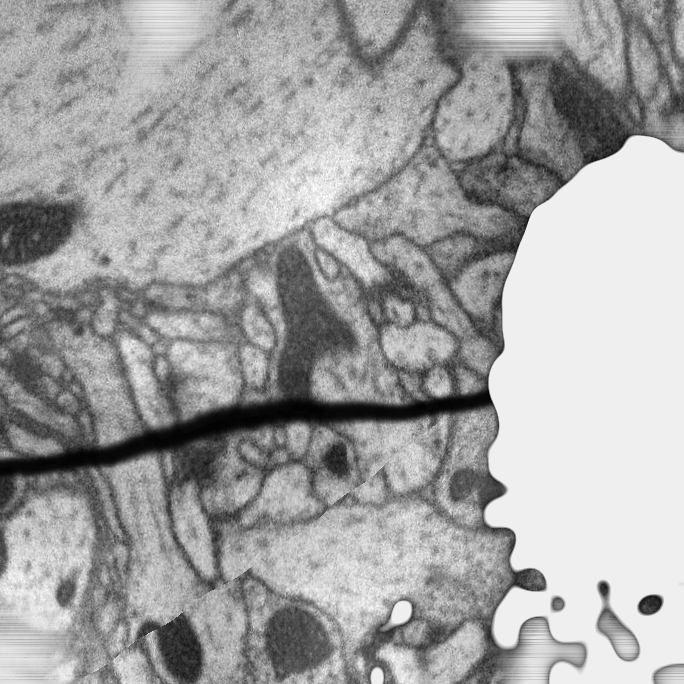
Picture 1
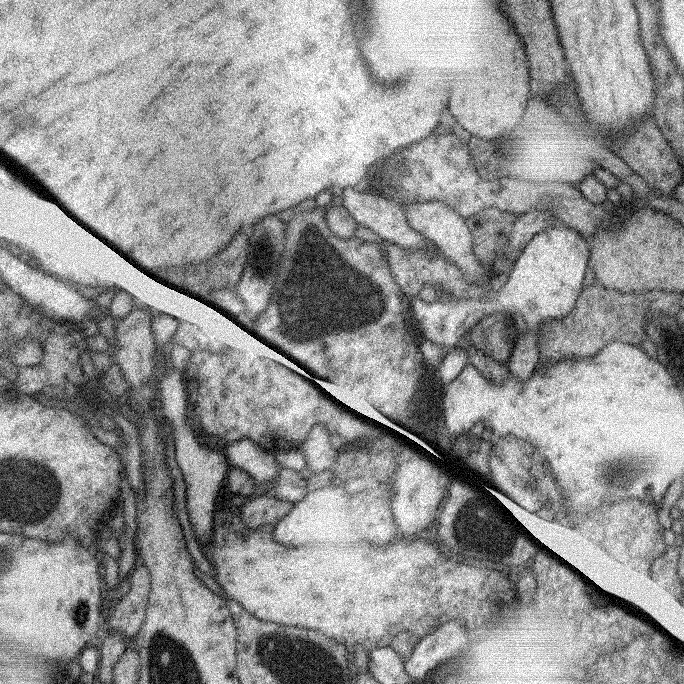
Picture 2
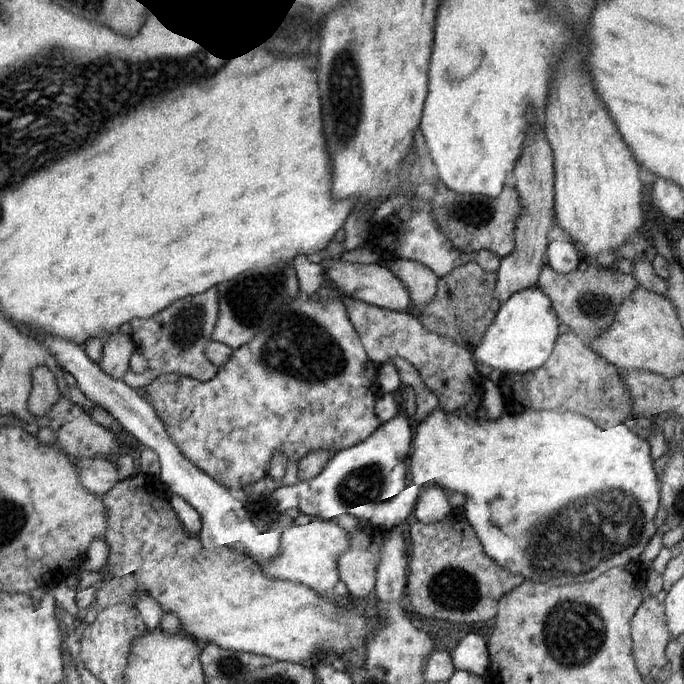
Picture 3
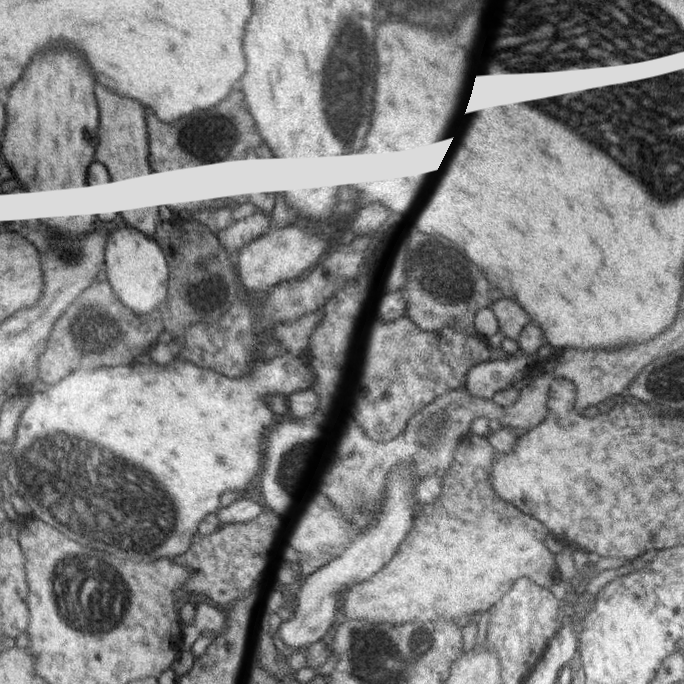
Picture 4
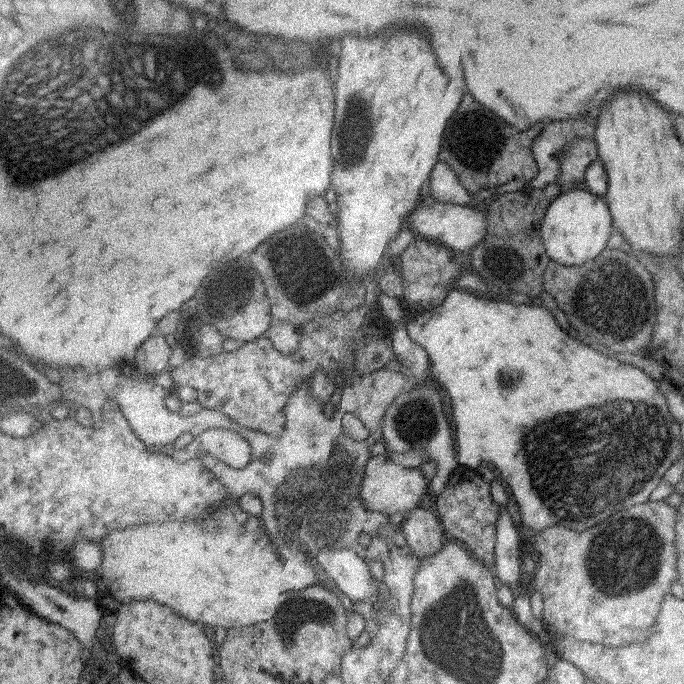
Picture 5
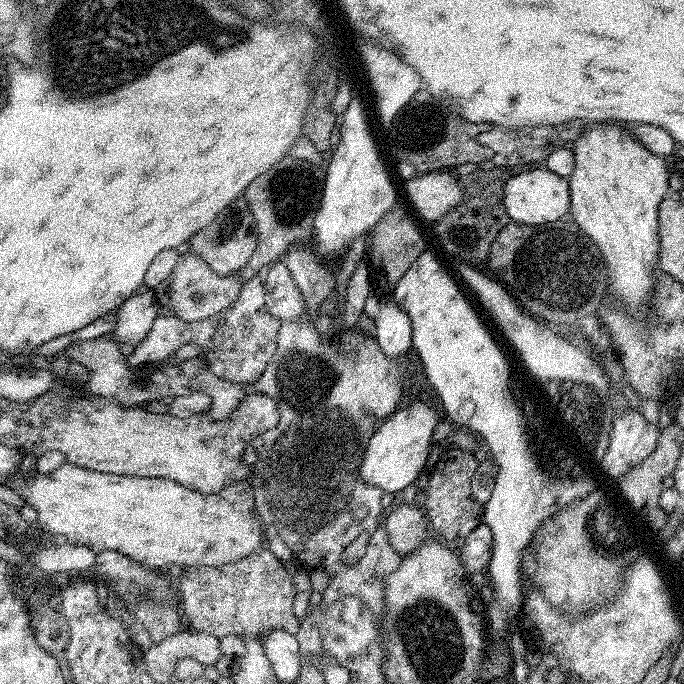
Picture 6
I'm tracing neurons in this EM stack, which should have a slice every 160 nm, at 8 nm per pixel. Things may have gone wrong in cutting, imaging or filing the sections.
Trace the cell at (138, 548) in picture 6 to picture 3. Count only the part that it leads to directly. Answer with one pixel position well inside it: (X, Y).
(221, 597)

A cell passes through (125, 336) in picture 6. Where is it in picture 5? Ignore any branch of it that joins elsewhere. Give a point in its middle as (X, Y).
(152, 359)

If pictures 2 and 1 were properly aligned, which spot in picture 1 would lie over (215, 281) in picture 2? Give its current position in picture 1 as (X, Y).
(222, 313)

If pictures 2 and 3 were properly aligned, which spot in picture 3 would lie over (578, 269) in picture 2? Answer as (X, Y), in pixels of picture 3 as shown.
(545, 338)

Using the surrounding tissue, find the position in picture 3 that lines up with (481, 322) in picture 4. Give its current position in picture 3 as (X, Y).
(155, 365)

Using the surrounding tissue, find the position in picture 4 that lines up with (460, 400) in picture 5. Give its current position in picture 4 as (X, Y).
(258, 455)

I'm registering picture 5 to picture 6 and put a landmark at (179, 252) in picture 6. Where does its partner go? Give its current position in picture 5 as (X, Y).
(198, 301)

